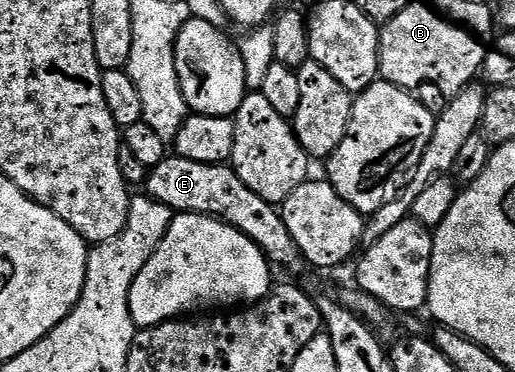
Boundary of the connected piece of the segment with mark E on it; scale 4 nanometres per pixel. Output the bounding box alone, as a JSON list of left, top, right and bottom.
[143,154,302,270]

